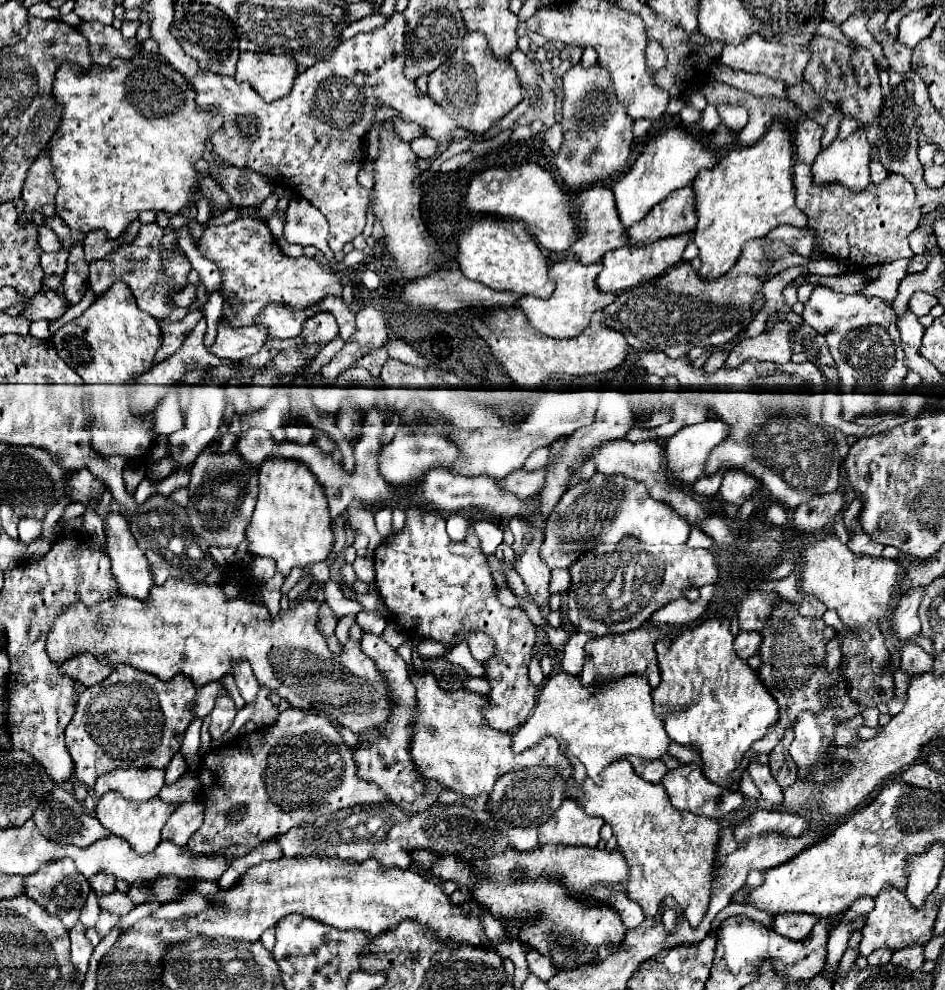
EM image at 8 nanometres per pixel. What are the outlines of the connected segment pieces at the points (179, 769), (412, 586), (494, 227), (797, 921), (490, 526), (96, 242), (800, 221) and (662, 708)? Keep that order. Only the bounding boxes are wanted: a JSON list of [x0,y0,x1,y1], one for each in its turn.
[[165,755,185,783],[375,507,537,731],[457,217,553,299],[773,913,817,941],[473,519,503,555],[83,229,123,261],[693,123,807,281],[651,617,777,787]]

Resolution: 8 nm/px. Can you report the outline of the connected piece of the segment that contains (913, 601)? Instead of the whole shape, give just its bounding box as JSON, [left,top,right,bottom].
[891,587,925,639]

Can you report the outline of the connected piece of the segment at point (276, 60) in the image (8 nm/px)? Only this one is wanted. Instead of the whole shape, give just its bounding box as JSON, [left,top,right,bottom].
[235,51,297,101]

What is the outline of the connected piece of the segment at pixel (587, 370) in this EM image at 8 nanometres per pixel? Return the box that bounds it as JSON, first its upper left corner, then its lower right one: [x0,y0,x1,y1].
[471,309,629,389]

